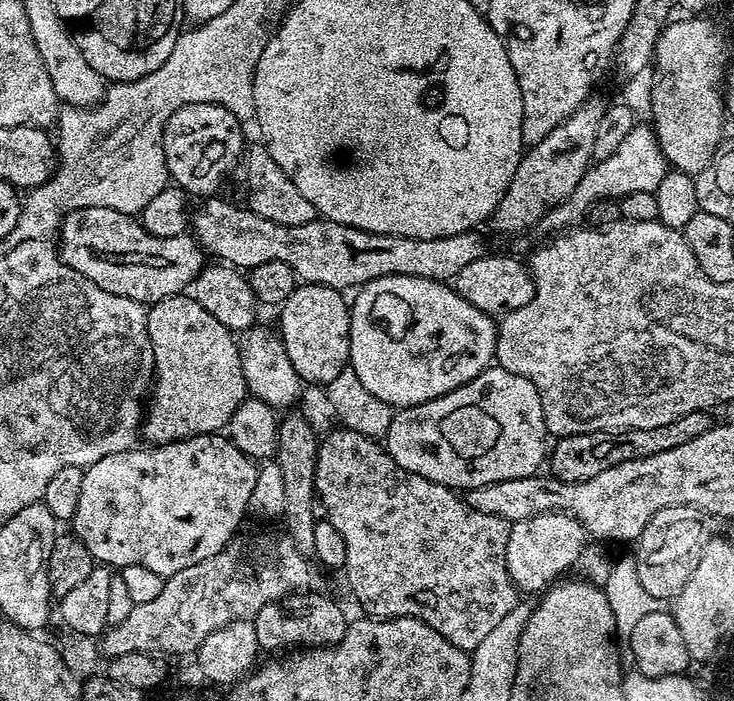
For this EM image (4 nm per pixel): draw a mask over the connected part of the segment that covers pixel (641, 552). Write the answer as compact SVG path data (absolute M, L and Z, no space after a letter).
M690 506L663 508L646 522L646 530L634 544L638 579L646 593L668 602L690 582L690 574L698 567L710 539L707 522L702 510Z

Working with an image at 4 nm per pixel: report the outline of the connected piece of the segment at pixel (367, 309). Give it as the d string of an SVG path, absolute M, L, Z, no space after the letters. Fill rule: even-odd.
M383 276L377 280L370 281L363 285L355 293L356 301L353 299L350 304L352 317L350 318L350 354L348 362L354 374L362 381L362 386L374 394L374 398L382 398L382 402L392 405L393 409L411 408L413 404L425 404L439 396L445 396L456 388L461 388L466 382L470 382L478 373L484 371L495 361L497 338L499 336L498 324L491 316L487 316L482 310L478 310L466 298L462 298L456 292L455 287L439 280L428 280L424 276Z

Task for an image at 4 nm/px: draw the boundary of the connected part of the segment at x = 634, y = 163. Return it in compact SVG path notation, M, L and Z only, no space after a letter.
M634 127L622 142L622 146L618 146L618 150L610 158L597 160L589 167L575 190L547 213L546 221L548 220L552 228L562 228L558 230L575 229L580 224L579 220L584 220L592 205L600 200L623 198L635 192L655 192L669 171L670 165L656 141L655 131L651 127Z

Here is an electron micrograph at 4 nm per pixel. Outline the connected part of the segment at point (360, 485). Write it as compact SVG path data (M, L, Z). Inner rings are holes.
M343 426L337 429L319 441L315 491L319 503L324 503L328 511L326 519L346 542L343 571L348 572L353 598L368 611L365 613L369 617L377 620L397 620L399 616L427 618L426 622L442 638L471 654L518 603L518 589L507 572L509 521L474 510L467 499L459 500L459 495L444 484L402 470L387 447L379 448L373 437Z

